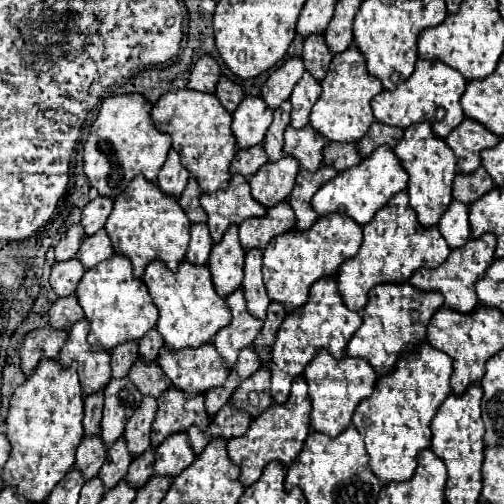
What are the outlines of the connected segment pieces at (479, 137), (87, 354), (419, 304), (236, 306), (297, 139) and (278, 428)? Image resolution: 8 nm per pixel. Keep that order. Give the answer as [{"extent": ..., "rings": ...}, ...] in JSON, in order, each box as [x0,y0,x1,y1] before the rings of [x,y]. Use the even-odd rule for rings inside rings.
[{"extent":[445,118,499,174],"rings":[[[465,118],[447,138],[445,144],[455,152],[457,156],[457,168],[461,174],[471,174],[481,166],[479,152],[485,148],[497,146],[499,138],[491,134],[485,126],[477,124],[471,118]]]},{"extent":[59,318,111,396],"rings":[[[83,318],[69,330],[69,338],[59,354],[59,364],[69,368],[71,362],[77,364],[77,374],[81,380],[81,390],[85,396],[105,390],[111,380],[111,354],[105,350],[93,350],[87,342],[89,322]]]},{"extent":[345,282,443,376],"rings":[[[407,282],[375,286],[369,292],[367,306],[363,308],[363,312],[359,312],[363,324],[349,340],[345,354],[351,358],[365,358],[373,366],[377,376],[389,374],[405,352],[415,352],[419,344],[423,344],[427,324],[441,306],[443,306],[443,298],[439,292],[421,292]],[[413,310],[419,312],[419,320],[411,318]]]},{"extent":[213,288,263,368],"rings":[[[241,288],[229,294],[225,302],[227,302],[227,308],[231,310],[231,322],[225,328],[221,328],[221,332],[213,340],[213,346],[221,356],[221,360],[225,362],[225,366],[233,368],[239,352],[253,344],[263,322],[253,318],[247,312],[247,304]]]},{"extent":[283,126,325,172],"rings":[[[289,126],[285,130],[283,152],[287,156],[293,156],[299,162],[299,168],[303,170],[313,172],[321,166],[323,146],[325,146],[325,140],[317,132],[313,132],[311,126],[305,126],[301,130],[295,130]]]},{"extent":[227,378,311,488],"rings":[[[297,378],[293,382],[289,400],[285,404],[273,404],[267,412],[261,414],[261,418],[255,418],[247,430],[245,436],[241,438],[233,438],[227,442],[227,452],[233,464],[237,464],[241,468],[241,484],[245,488],[249,488],[251,484],[255,484],[265,466],[273,460],[281,462],[283,466],[291,466],[293,462],[297,462],[301,450],[303,450],[303,442],[309,434],[309,414],[311,414],[311,400],[307,396],[307,382],[303,378]]]}]

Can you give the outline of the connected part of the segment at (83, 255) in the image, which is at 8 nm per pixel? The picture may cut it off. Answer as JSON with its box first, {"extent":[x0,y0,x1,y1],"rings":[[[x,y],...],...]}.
{"extent":[77,230,113,270],"rings":[[[99,230],[99,234],[85,238],[85,242],[81,244],[79,252],[77,252],[77,260],[89,270],[93,266],[97,266],[99,262],[107,260],[113,256],[113,248],[109,242],[109,236],[105,230]]]}

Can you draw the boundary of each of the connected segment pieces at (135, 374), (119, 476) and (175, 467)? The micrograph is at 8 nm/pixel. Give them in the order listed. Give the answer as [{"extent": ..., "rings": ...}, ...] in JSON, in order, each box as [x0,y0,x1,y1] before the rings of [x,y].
[{"extent":[129,358,171,398],"rings":[[[141,358],[129,370],[129,380],[143,396],[153,396],[153,398],[159,398],[171,386],[169,378],[165,378],[163,370],[157,368],[155,362],[149,366]]]},{"extent":[99,438,131,492],"rings":[[[119,438],[113,444],[113,448],[109,450],[109,458],[105,460],[105,464],[99,470],[99,478],[103,482],[105,492],[111,490],[113,486],[117,486],[125,478],[127,468],[129,468],[129,462],[131,462],[131,456],[129,456],[129,452],[125,448],[125,440]]]},{"extent":[153,434,195,478],"rings":[[[173,434],[157,448],[157,458],[153,462],[155,476],[175,478],[195,460],[195,454],[187,442],[187,434]]]}]

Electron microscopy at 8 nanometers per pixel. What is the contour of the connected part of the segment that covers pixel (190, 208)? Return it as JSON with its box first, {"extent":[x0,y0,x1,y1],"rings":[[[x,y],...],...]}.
{"extent":[179,178,207,224],"rings":[[[189,178],[187,188],[183,190],[183,194],[179,198],[179,204],[185,210],[185,214],[189,216],[191,224],[205,224],[207,222],[207,216],[205,216],[201,204],[199,204],[199,196],[201,196],[199,184],[193,178]]]}

